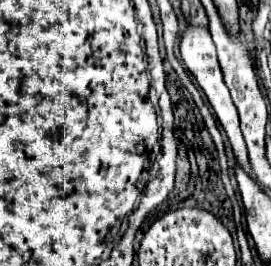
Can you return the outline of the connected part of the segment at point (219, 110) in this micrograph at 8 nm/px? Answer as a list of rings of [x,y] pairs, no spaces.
[[[190,26],[182,32],[182,40],[180,40],[180,56],[182,56],[182,62],[184,66],[192,72],[192,76],[196,78],[196,82],[200,84],[200,88],[204,90],[218,122],[222,124],[222,128],[226,130],[228,134],[228,140],[234,148],[234,154],[236,154],[236,160],[240,162],[240,166],[254,178],[252,174],[252,168],[250,168],[250,162],[248,162],[248,150],[244,146],[244,136],[240,134],[240,122],[238,122],[238,114],[236,114],[236,106],[232,106],[232,98],[228,94],[228,88],[224,86],[224,80],[222,80],[222,74],[220,74],[220,66],[218,66],[218,58],[216,58],[216,48],[212,46],[212,38],[206,38],[206,28],[202,26]]]

